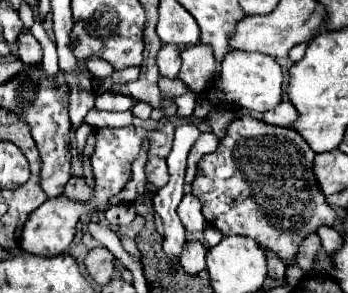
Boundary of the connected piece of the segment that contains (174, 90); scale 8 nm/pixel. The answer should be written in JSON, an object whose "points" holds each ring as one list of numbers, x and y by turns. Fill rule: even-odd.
{"points":[[159,76,157,84,159,84,159,90,161,90,163,94,171,96,171,98,177,98,177,96,181,96,181,94,187,94,185,84,179,82,177,78,175,78,175,80,169,80,169,78,161,78,161,76]]}

